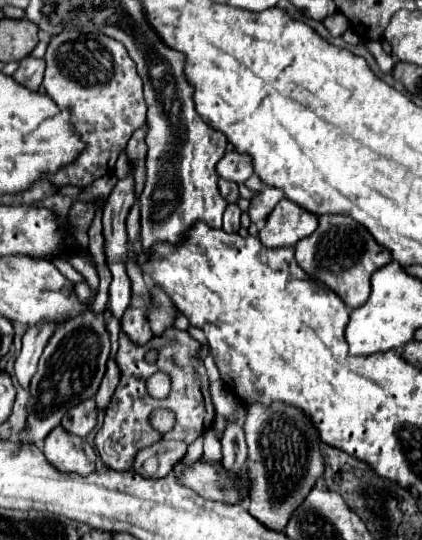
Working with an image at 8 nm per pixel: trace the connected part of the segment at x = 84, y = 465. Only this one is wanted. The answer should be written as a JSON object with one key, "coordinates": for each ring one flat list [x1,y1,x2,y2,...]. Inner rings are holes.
{"coordinates":[[61,426,51,430,45,438,43,454,59,472,87,476,96,468,97,453,94,447,75,434,65,434]]}

